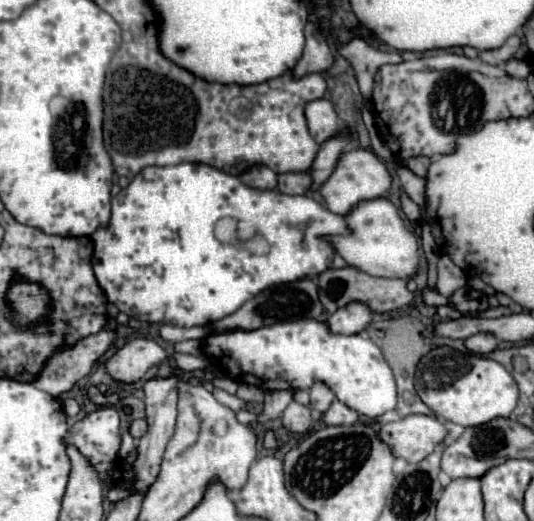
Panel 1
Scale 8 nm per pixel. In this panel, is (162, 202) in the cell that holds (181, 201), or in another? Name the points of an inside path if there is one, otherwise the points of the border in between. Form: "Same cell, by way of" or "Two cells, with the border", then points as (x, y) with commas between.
Same cell, by way of (164, 204)

